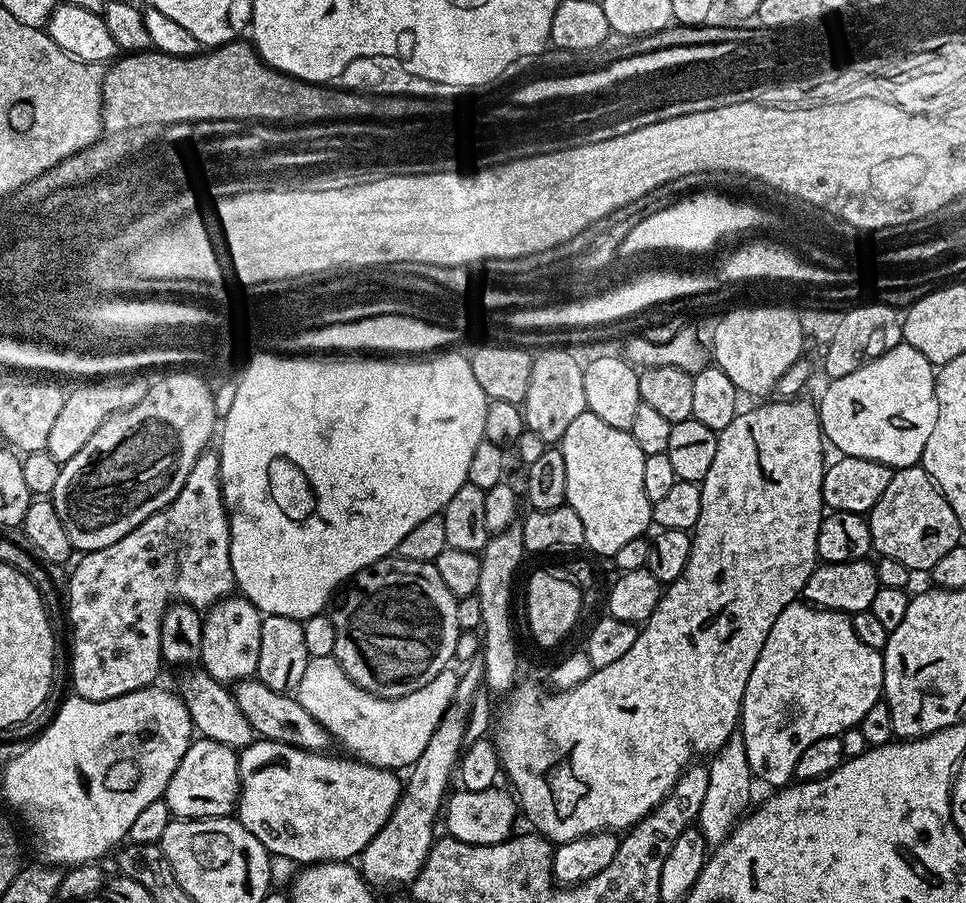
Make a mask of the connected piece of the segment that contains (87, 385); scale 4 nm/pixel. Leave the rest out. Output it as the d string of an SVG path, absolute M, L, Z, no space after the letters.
M136 374L125 384L108 384L112 382L80 382L73 392L69 391L62 402L62 410L58 413L58 419L54 421L54 426L50 429L50 438L48 439L47 452L50 458L54 458L58 463L65 464L70 458L74 458L74 454L78 454L78 450L82 450L82 446L86 446L86 442L90 442L94 430L98 430L98 426L102 426L102 422L106 422L115 412L124 412L130 406L136 406L138 402L142 402L142 398L146 398L146 390L149 381L143 380L143 375Z

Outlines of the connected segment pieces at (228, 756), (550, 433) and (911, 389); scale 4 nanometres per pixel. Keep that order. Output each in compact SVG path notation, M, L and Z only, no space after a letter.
M193 739L188 745L186 754L182 754L182 762L174 770L168 783L168 789L163 794L163 799L168 801L168 809L173 817L185 820L207 820L210 816L227 816L237 807L240 798L240 758L235 748L222 746L222 742Z
M545 348L532 358L530 386L522 405L525 429L535 432L548 446L559 445L562 434L566 434L570 422L578 414L588 411L586 389L582 383L584 364L575 356L575 351L566 348Z
M900 343L886 354L874 358L866 366L846 374L846 378L828 380L828 389L818 399L820 429L829 445L837 448L837 453L858 458L870 458L874 462L887 464L889 468L910 468L920 464L926 450L926 441L938 422L938 398L936 397L936 372L929 360L922 358L918 350L909 344Z

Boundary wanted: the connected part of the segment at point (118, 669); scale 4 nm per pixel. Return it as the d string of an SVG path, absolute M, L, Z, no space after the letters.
M205 450L198 462L194 462L194 470L190 470L190 478L178 490L178 498L170 502L162 510L158 510L146 522L134 526L130 534L118 538L118 542L110 542L110 546L102 546L102 550L83 553L75 561L76 569L68 580L68 596L66 592L66 620L72 624L72 684L75 695L87 700L109 700L118 698L122 694L130 694L139 688L146 688L157 683L156 675L162 669L162 657L160 654L160 639L162 638L162 618L169 604L179 602L191 604L197 610L207 610L233 595L236 588L234 570L230 562L230 530L228 529L228 509L224 507L224 489L220 486L220 457L215 451Z

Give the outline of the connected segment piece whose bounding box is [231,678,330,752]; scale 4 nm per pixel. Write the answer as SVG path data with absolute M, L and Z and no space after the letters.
M249 678L240 680L231 689L232 697L238 702L238 710L246 714L253 733L259 739L282 742L286 746L301 748L307 752L324 752L330 737L324 727L306 711L306 706L295 695L270 690L261 680Z

